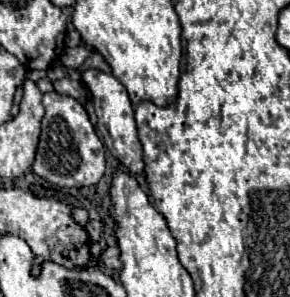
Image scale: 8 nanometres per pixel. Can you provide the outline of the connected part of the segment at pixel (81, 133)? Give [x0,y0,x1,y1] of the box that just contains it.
[32,92,106,188]

